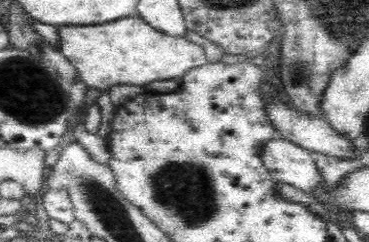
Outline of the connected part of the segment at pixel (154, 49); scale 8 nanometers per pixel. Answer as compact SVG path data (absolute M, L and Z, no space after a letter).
M140 16L98 25L66 25L58 28L60 51L72 62L80 80L88 87L101 92L97 104L101 110L101 125L96 133L106 139L110 134L110 121L115 108L110 100L113 86L129 84L143 86L154 81L182 79L192 69L210 64L204 49L184 38L171 36L154 29Z

